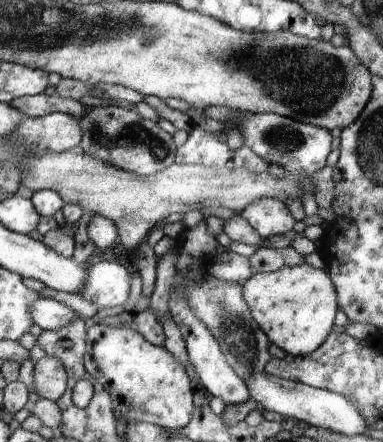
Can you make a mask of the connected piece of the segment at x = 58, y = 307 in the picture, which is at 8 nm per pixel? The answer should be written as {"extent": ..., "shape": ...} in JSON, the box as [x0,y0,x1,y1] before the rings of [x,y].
{"extent":[32,298,76,331],"shape":[[[38,298],[32,302],[32,318],[43,331],[68,326],[76,314],[74,309],[58,300]]]}

